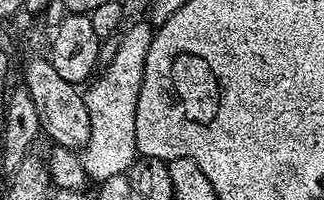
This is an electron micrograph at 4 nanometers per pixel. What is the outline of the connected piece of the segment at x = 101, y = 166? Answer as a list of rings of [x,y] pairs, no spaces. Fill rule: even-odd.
[[[145,20],[142,21],[125,26],[124,32],[118,37],[116,56],[112,58],[112,63],[104,66],[84,93],[90,116],[90,134],[80,156],[87,178],[94,183],[129,174],[140,153],[136,143],[136,99],[140,99],[140,83],[144,83],[144,61],[148,59],[148,47],[154,38],[154,29]]]

